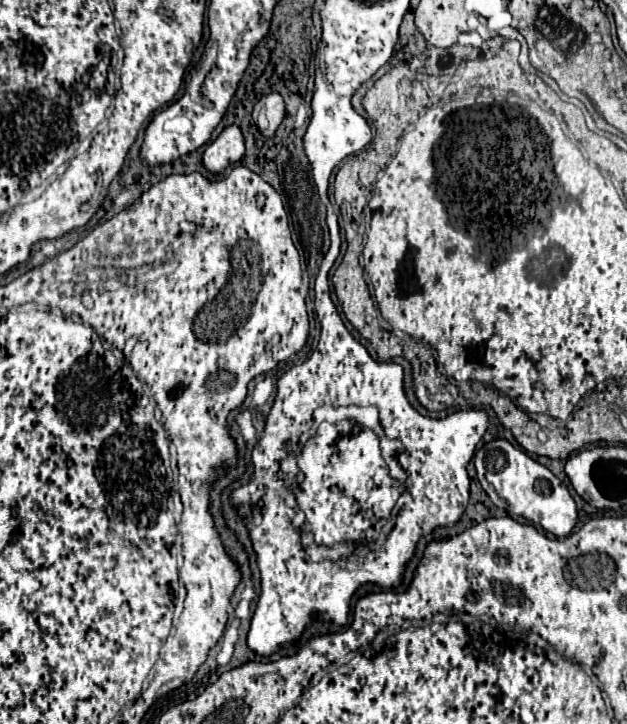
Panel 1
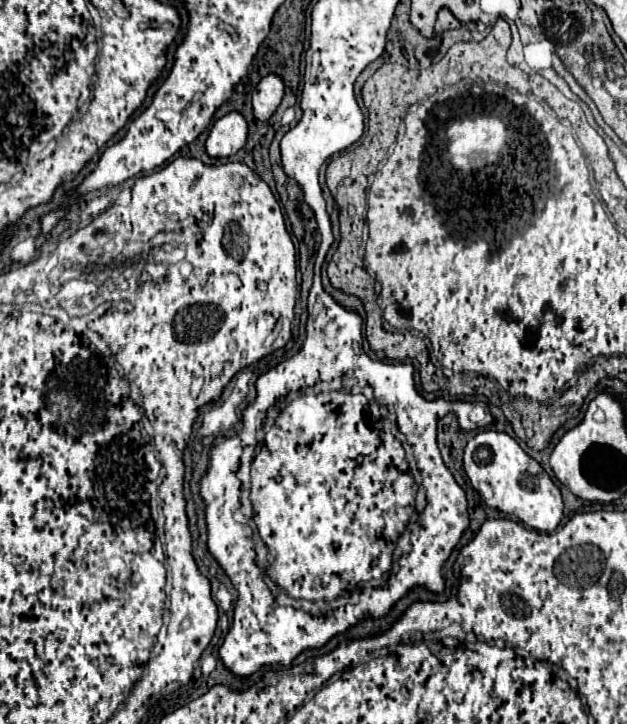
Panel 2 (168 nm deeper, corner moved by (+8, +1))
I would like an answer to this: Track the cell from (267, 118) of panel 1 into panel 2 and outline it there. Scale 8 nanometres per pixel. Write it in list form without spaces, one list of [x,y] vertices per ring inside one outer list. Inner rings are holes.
[[[270,73],[266,75],[258,87],[252,93],[252,105],[254,105],[254,115],[260,121],[268,121],[276,107],[280,105],[284,97],[284,81],[280,75]]]

